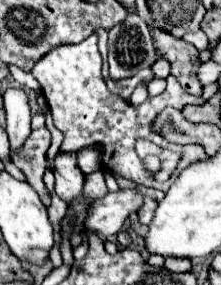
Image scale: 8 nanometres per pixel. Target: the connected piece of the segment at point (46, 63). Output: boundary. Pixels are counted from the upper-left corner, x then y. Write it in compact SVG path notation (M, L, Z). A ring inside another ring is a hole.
M91 35L79 45L55 47L43 59L37 61L31 73L41 83L45 99L51 107L53 123L65 137L61 143L63 153L71 153L87 145L95 145L103 153L101 165L103 171L107 171L109 175L113 177L121 175L125 179L161 191L167 191L171 187L171 183L157 183L155 179L149 179L149 175L145 175L145 163L137 157L133 145L137 139L143 137L157 145L163 145L165 149L177 151L177 145L165 141L163 137L155 137L155 133L151 131L151 117L155 117L165 107L175 107L181 111L183 105L201 105L205 103L205 99L185 93L177 79L170 74L166 79L166 89L161 95L149 97L139 107L129 105L119 95L109 93L105 80L101 77L101 55L97 49L97 35Z

